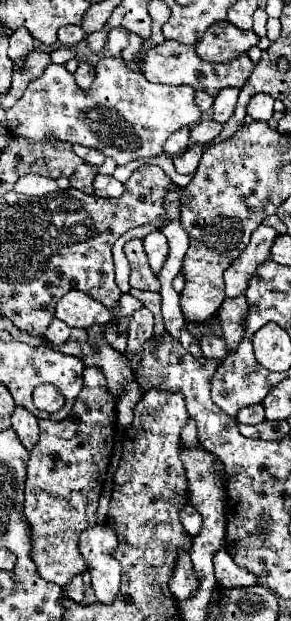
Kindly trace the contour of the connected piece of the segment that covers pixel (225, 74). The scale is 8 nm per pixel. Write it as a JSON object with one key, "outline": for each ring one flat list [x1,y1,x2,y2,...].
{"outline":[[166,40,162,46,156,46,144,54,142,60,142,72,150,82,160,82,160,84,186,84,194,90,204,90,210,96,216,96,222,88,242,88,254,68,254,62,248,54,242,54,234,60,226,62,206,62,196,54,194,46,182,46,176,40]]}

